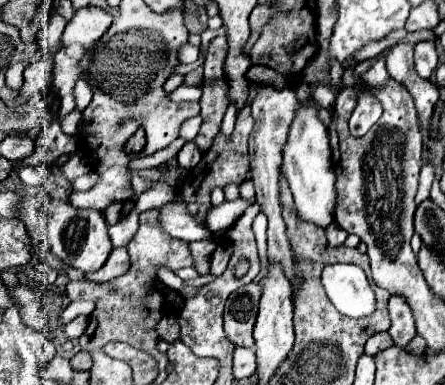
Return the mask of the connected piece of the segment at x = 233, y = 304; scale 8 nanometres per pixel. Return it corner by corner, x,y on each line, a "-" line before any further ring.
246,284
232,292
224,308
224,330
236,346
253,346
253,328
258,312
258,296
262,296
262,284

